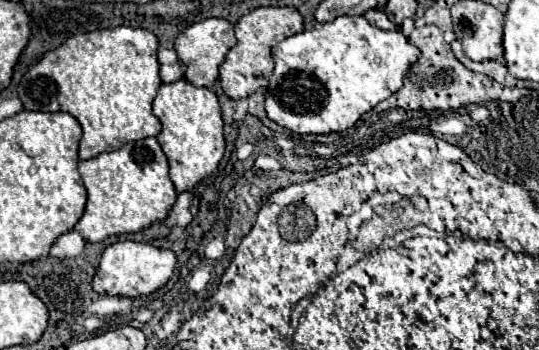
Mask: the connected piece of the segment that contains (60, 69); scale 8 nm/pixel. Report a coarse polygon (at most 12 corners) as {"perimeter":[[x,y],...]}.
{"perimeter":[[71,36],[21,78],[25,110],[67,112],[79,160],[157,136],[159,40]]}

